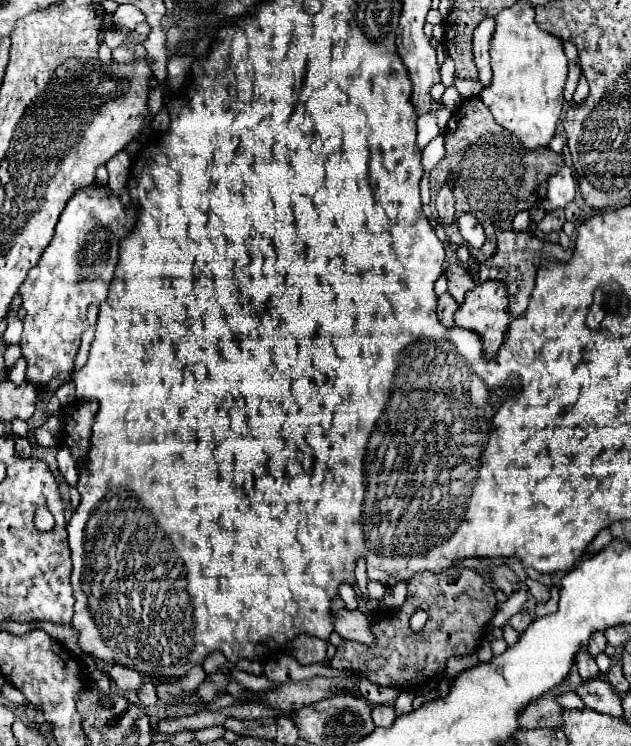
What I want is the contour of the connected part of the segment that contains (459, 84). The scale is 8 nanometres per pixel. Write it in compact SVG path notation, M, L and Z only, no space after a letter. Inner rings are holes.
M454 77L454 86L461 95L465 95L465 98L477 97L482 91L483 87L479 81L461 80L458 77Z

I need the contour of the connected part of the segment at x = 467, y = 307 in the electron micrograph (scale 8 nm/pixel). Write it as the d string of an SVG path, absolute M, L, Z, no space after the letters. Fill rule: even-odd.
M476 283L476 287L466 295L464 303L460 305L460 309L454 315L454 325L456 327L464 327L470 329L474 333L480 335L482 339L482 355L484 359L494 359L500 343L504 341L504 335L508 331L508 323L510 323L510 315L508 315L508 291L504 287L504 283Z

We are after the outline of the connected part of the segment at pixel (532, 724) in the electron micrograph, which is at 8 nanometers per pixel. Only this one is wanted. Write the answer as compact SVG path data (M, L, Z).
M536 699L520 711L518 727L520 729L540 729L540 727L558 729L560 727L560 715L562 713L560 713L560 707L556 703L538 703L538 699Z

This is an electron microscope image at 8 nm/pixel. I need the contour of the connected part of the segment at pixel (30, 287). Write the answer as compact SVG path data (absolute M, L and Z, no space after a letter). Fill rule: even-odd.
M106 185L76 191L60 215L54 239L20 285L22 309L26 311L20 341L22 355L28 361L26 379L36 383L42 395L52 377L74 369L80 337L88 329L86 311L92 303L100 305L106 299L118 263L118 243L132 231L136 217L136 207L130 205L124 209L120 199Z

